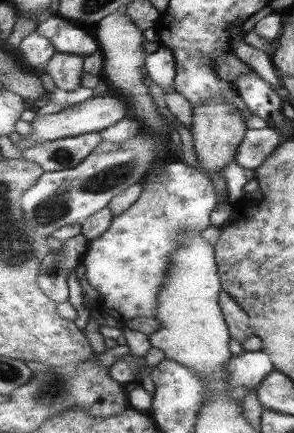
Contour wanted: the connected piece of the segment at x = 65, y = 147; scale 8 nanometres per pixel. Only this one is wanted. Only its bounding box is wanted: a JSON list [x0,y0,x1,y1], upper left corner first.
[20,131,102,171]

